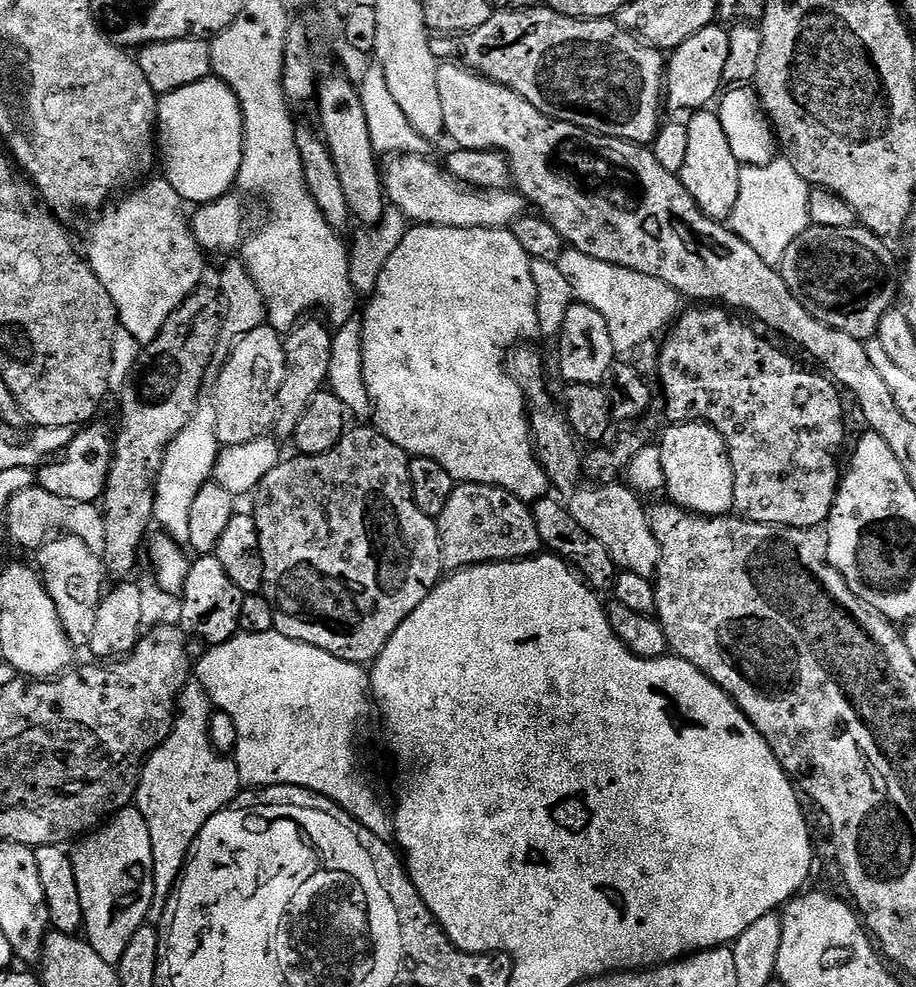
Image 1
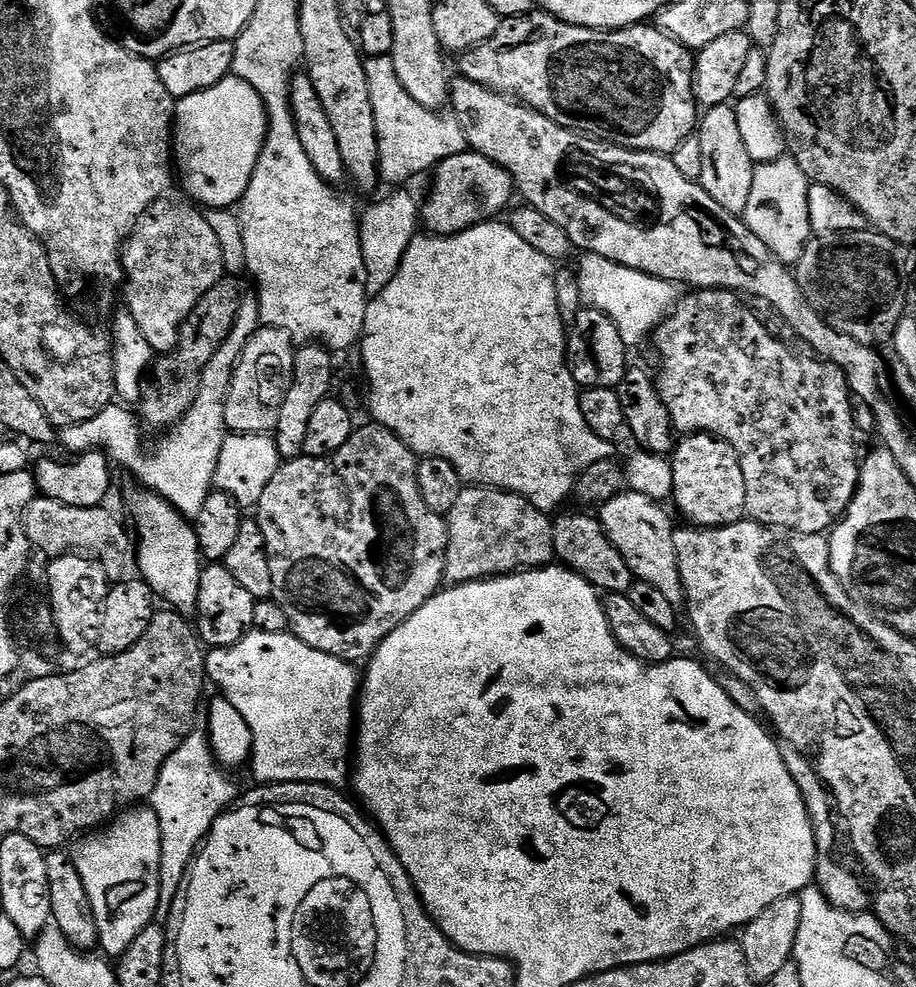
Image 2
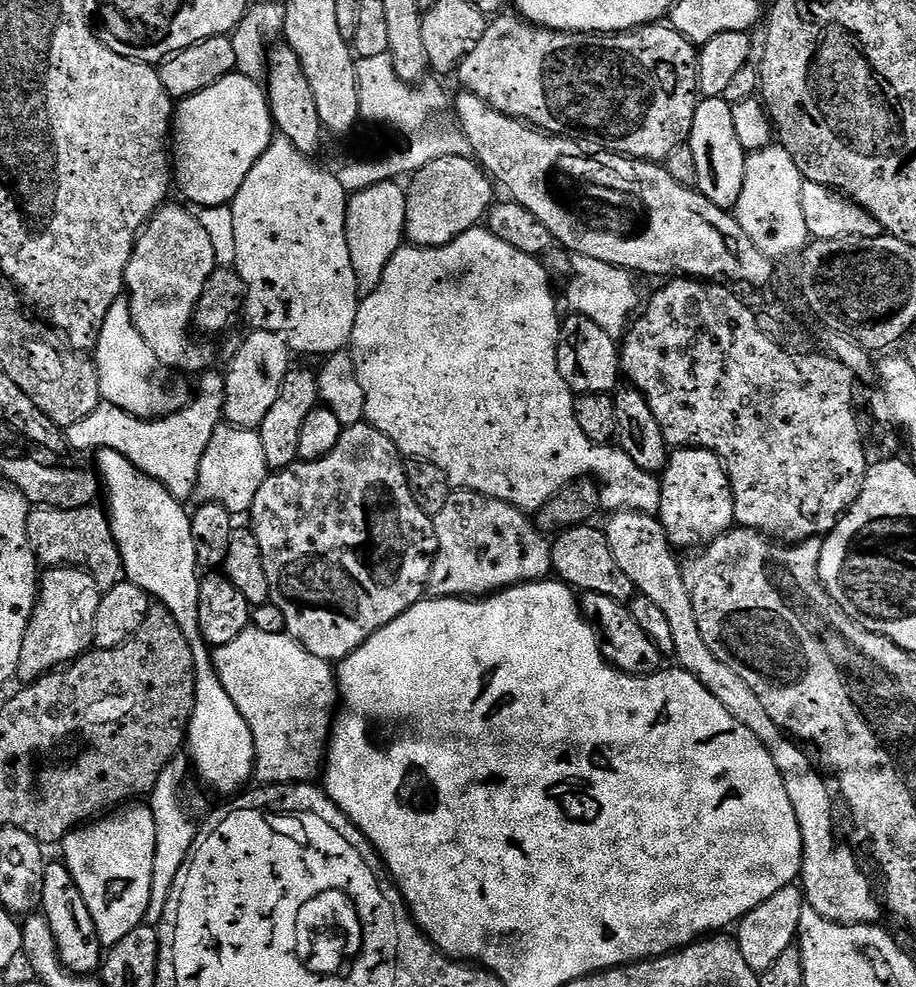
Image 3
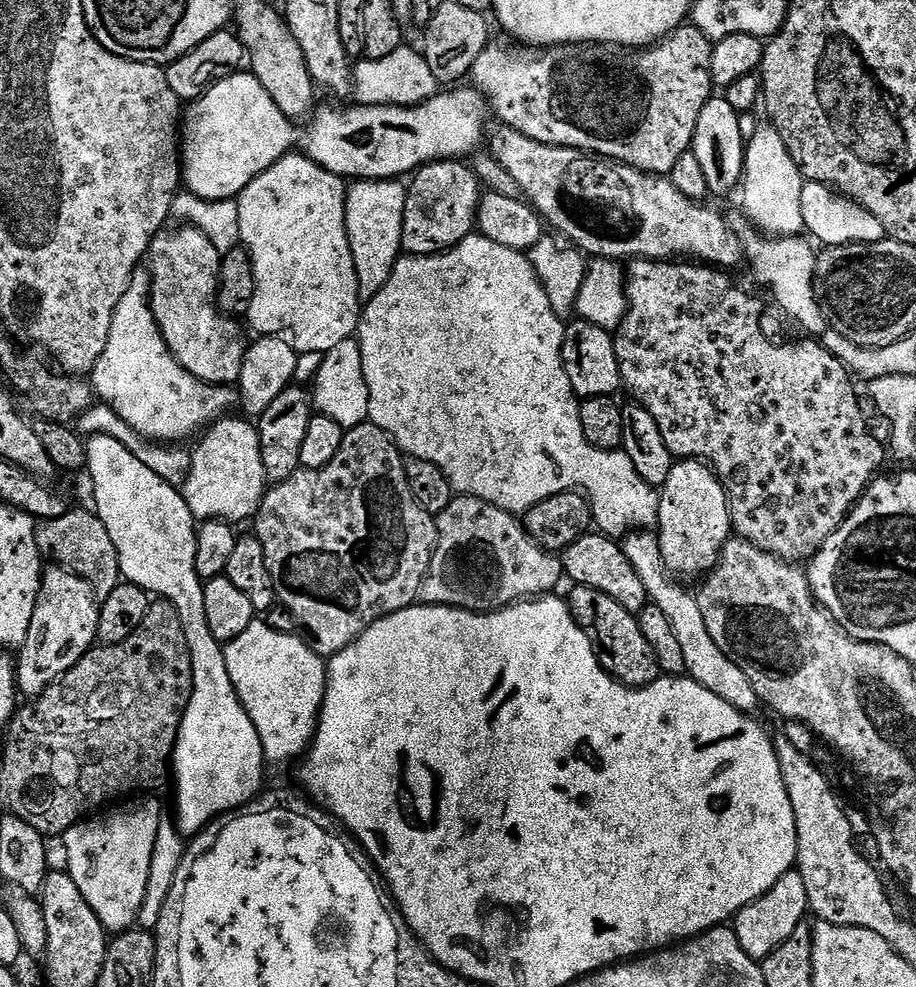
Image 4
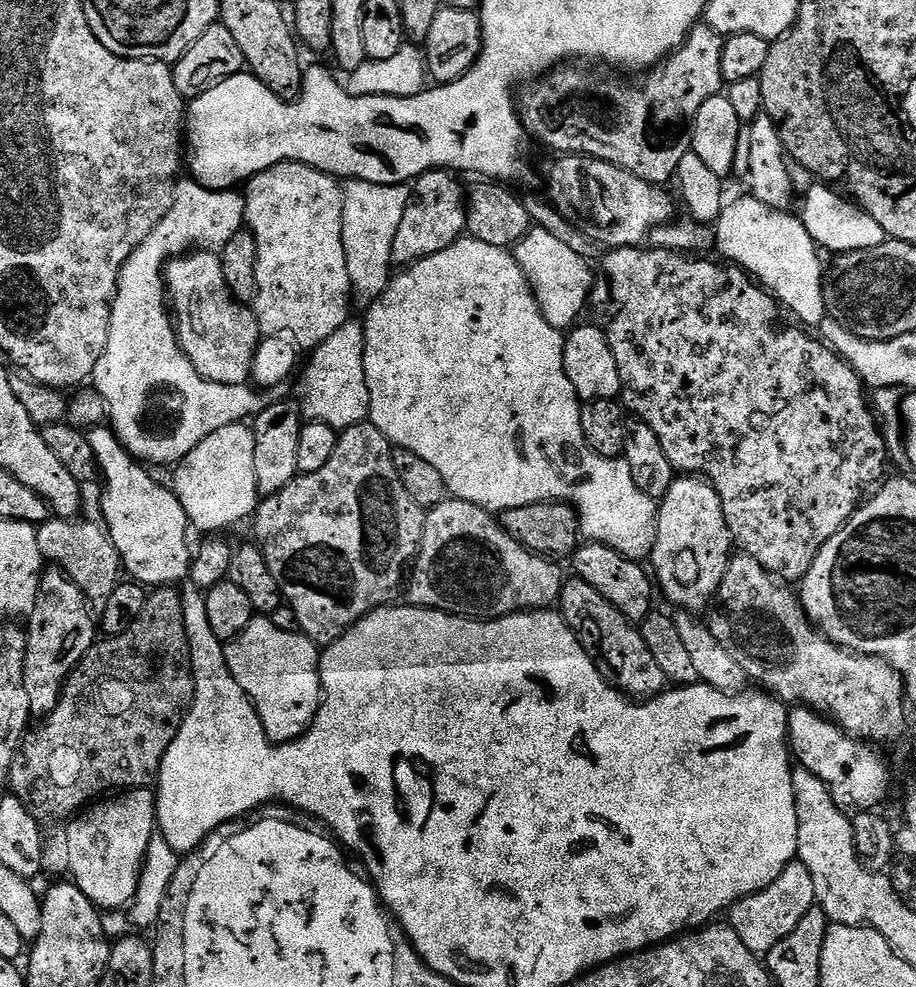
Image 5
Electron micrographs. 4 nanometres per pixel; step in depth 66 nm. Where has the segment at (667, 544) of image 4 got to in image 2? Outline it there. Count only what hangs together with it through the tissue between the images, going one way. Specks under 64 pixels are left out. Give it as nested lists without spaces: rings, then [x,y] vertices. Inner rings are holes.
[[[688,434],[684,440],[675,445],[670,456],[672,465],[672,495],[671,499],[676,500],[680,512],[685,516],[689,525],[697,528],[721,528],[724,524],[735,524],[737,520],[745,519],[744,511],[744,479],[740,469],[740,461],[736,459],[736,453],[724,440],[707,434]]]

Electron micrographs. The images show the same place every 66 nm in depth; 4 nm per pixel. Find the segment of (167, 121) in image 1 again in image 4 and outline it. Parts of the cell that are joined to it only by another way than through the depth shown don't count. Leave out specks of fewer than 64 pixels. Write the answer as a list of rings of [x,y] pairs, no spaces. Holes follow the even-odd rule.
[[[241,70],[234,76],[228,76],[224,80],[219,80],[213,88],[208,89],[203,96],[199,96],[197,100],[191,101],[187,105],[186,111],[182,116],[182,139],[180,140],[180,162],[182,165],[182,184],[187,191],[193,196],[202,198],[203,200],[230,200],[239,196],[241,190],[248,185],[252,179],[258,174],[262,174],[266,170],[270,170],[270,166],[274,166],[274,162],[278,162],[284,156],[289,155],[293,150],[300,149],[303,155],[308,156],[318,166],[322,166],[326,170],[330,170],[335,176],[341,178],[349,178],[359,182],[362,180],[395,180],[404,178],[404,175],[415,173],[424,167],[425,164],[433,164],[436,160],[451,160],[453,158],[463,157],[463,152],[472,152],[480,143],[485,143],[486,132],[484,136],[484,126],[490,120],[490,105],[475,88],[471,86],[460,86],[455,90],[440,90],[435,96],[422,101],[421,104],[415,106],[405,106],[403,104],[358,104],[353,103],[352,108],[344,110],[340,108],[323,108],[323,106],[315,109],[314,115],[307,123],[308,129],[303,132],[303,127],[297,126],[293,121],[286,118],[286,114],[282,114],[282,110],[278,110],[278,106],[274,106],[274,98],[270,98],[270,94],[266,94],[266,90],[262,90],[262,82],[258,82],[258,78],[249,74],[247,71]]]

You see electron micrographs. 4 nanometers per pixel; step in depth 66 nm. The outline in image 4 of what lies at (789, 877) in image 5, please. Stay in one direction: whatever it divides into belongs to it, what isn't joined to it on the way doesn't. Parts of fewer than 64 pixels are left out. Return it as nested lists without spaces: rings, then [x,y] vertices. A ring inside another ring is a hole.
[[[793,870],[782,874],[782,878],[778,878],[766,894],[762,894],[762,898],[750,902],[739,912],[734,918],[734,931],[742,950],[746,950],[752,960],[763,962],[769,954],[778,950],[778,946],[782,946],[782,942],[786,942],[786,938],[790,938],[790,934],[794,934],[797,926],[805,923],[809,912],[806,882],[802,882],[799,871]]]

